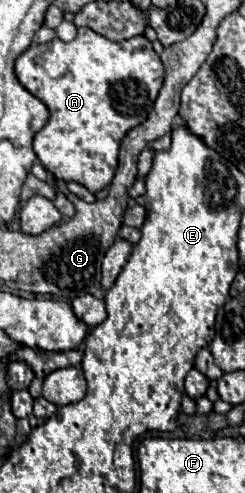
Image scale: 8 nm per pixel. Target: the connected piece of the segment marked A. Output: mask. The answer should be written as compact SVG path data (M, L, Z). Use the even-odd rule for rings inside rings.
M78 28L78 36L68 44L60 38L54 38L46 44L32 44L16 60L16 78L50 110L48 124L34 136L34 152L42 166L54 178L84 184L90 192L96 194L114 178L120 142L126 132L140 126L154 108L154 100L164 82L164 66L146 36L112 42L90 28Z

